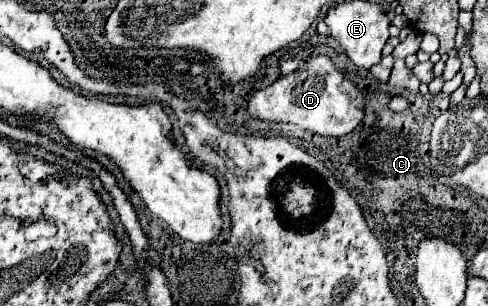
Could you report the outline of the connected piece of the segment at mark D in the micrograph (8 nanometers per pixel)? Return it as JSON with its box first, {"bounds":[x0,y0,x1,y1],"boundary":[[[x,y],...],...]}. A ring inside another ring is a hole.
{"bounds":[249,56,365,136],"boundary":[[[313,56],[299,70],[281,76],[271,86],[259,90],[249,102],[249,114],[259,120],[291,122],[323,136],[343,136],[355,130],[365,116],[365,96],[347,80],[329,56]]]}

